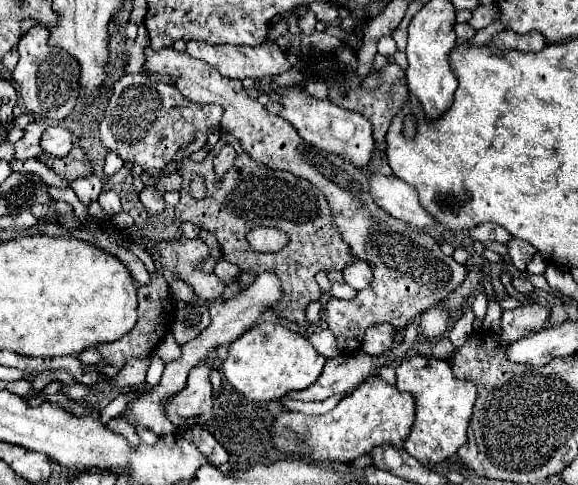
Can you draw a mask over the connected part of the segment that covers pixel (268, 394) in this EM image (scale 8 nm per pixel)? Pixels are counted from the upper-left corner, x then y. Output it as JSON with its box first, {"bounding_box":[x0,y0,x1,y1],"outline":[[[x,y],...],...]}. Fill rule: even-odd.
{"bounding_box":[221,323,325,401],"outline":[[[259,323],[229,345],[229,355],[221,365],[229,383],[251,401],[281,399],[287,391],[299,391],[317,381],[323,373],[325,357],[301,335],[283,325]]]}

